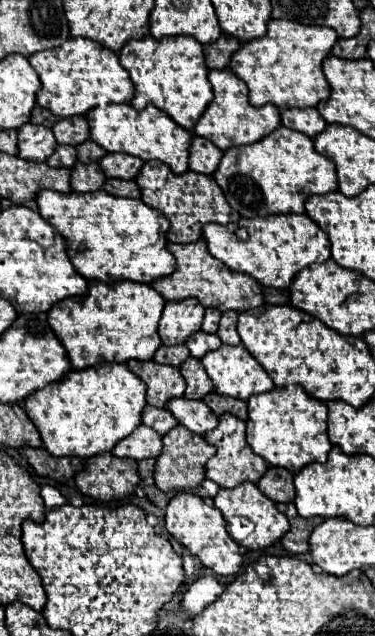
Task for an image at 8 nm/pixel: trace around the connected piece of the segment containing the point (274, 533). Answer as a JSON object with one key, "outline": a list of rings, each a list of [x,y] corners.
{"outline":[[[243,482],[239,486],[235,486],[235,488],[219,488],[217,496],[213,498],[213,504],[215,504],[215,508],[221,510],[225,520],[231,518],[231,516],[245,516],[245,518],[249,518],[255,524],[255,532],[241,542],[249,550],[259,550],[259,548],[271,546],[275,540],[279,540],[289,530],[289,520],[277,510],[275,502],[269,500],[257,488],[257,484],[253,484],[253,482]]]}

